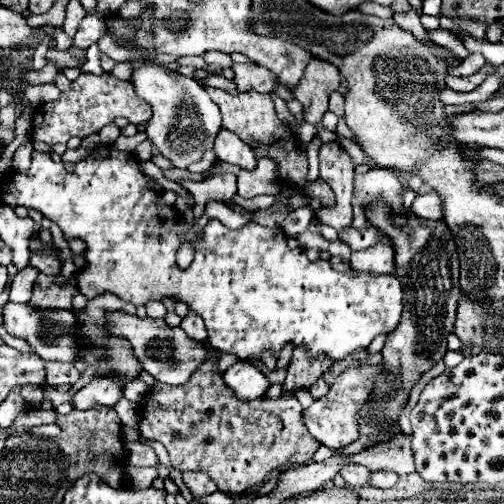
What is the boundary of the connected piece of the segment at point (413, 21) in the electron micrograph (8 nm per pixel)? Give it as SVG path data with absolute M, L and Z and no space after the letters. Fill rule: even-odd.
M410 9L408 13L396 13L396 15L394 15L394 21L396 21L396 25L398 25L400 29L410 31L418 41L422 41L422 43L426 43L426 45L432 45L432 41L430 41L430 37L428 37L428 31L422 27L420 17L418 17L418 13L416 13L414 9Z

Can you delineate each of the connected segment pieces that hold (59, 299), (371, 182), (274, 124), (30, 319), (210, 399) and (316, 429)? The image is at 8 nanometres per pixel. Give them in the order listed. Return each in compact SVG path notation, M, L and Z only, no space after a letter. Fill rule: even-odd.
M38 275L34 283L34 293L28 305L32 309L72 309L74 295L78 295L76 277L64 279L62 275L56 275L56 277Z
M372 169L354 179L354 229L364 229L364 205L372 201L388 201L396 211L402 211L402 185L396 175L388 169Z
M204 85L204 89L206 89L208 97L220 107L222 127L224 129L230 129L240 139L244 139L252 147L256 157L262 157L262 155L272 157L276 161L276 165L278 165L278 171L276 171L278 177L282 177L288 183L300 183L300 185L304 183L304 177L308 173L308 159L298 149L292 129L282 125L280 119L276 117L274 103L272 103L270 95L248 91L248 93L240 93L240 95L232 97L222 89L214 89L214 87L208 87L208 85Z
M6 303L2 307L4 327L10 335L20 337L30 343L32 353L40 355L44 361L62 361L62 363L76 363L76 337L72 333L72 325L76 325L76 317L72 311L48 311L48 313L32 313L28 305Z
M210 357L196 369L188 383L170 387L158 383L144 397L140 435L150 441L158 441L166 447L172 467L178 471L204 471L208 473L220 491L224 493L244 493L246 489L264 481L264 477L278 467L296 467L304 465L318 451L320 443L308 433L302 419L302 405L296 397L280 397L276 401L260 397L256 401L238 401L232 389L224 387L222 373L216 371L216 357Z
M382 365L368 367L348 367L344 373L338 375L336 383L330 387L328 395L324 399L316 399L306 413L306 425L310 433L326 447L330 449L344 449L348 443L358 439L358 411L366 403L370 391L372 391L372 381L374 377L382 371Z

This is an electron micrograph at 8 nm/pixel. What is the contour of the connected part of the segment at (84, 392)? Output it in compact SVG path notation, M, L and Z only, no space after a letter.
M96 377L74 395L74 407L82 411L98 405L114 407L120 399L122 399L122 387L118 383L106 377Z

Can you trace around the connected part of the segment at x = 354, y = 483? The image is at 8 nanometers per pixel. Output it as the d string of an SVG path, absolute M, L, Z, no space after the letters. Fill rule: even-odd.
M348 463L344 465L340 471L338 471L344 481L350 485L350 487L364 487L368 485L368 477L370 477L370 471L362 465L354 465L354 463Z

